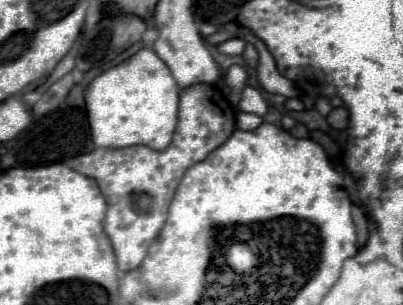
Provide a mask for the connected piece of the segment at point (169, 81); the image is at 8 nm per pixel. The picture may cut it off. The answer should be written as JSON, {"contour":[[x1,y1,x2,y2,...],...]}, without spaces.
{"contour":[[140,49,128,61,98,75,86,89,88,123,94,145,106,149,146,145,164,151,176,129,178,95,180,87,164,61,152,49]]}

